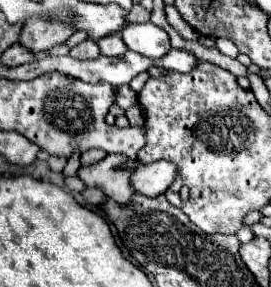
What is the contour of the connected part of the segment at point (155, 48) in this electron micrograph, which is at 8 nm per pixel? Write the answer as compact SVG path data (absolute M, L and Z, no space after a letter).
M126 23L120 35L130 51L142 53L146 57L156 59L170 49L170 39L166 31L162 31L154 23Z

